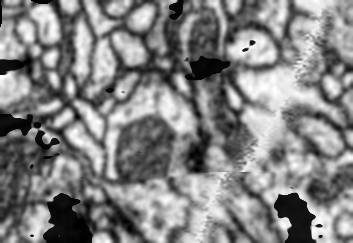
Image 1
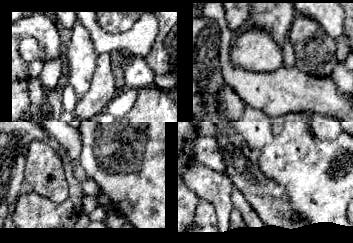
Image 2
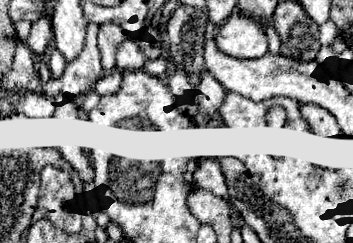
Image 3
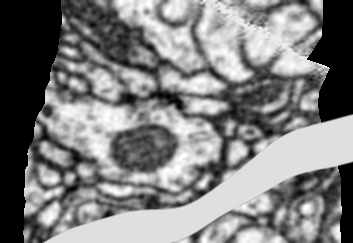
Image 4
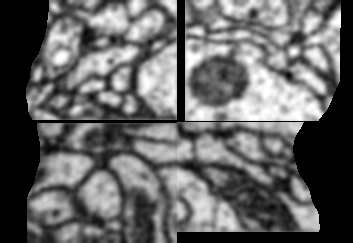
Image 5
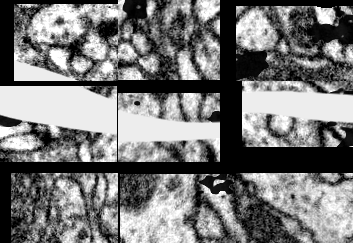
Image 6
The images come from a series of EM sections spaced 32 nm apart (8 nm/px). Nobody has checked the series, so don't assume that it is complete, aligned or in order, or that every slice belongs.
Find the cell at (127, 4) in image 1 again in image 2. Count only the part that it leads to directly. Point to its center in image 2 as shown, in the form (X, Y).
(118, 21)

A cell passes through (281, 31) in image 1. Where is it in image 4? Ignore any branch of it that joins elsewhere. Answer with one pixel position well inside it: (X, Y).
(289, 25)

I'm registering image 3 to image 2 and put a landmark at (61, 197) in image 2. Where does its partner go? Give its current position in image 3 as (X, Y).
(74, 226)

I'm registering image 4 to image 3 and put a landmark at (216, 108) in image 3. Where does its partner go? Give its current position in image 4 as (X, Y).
(186, 77)

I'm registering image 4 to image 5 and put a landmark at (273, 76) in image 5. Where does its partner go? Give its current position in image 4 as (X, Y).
(90, 153)

